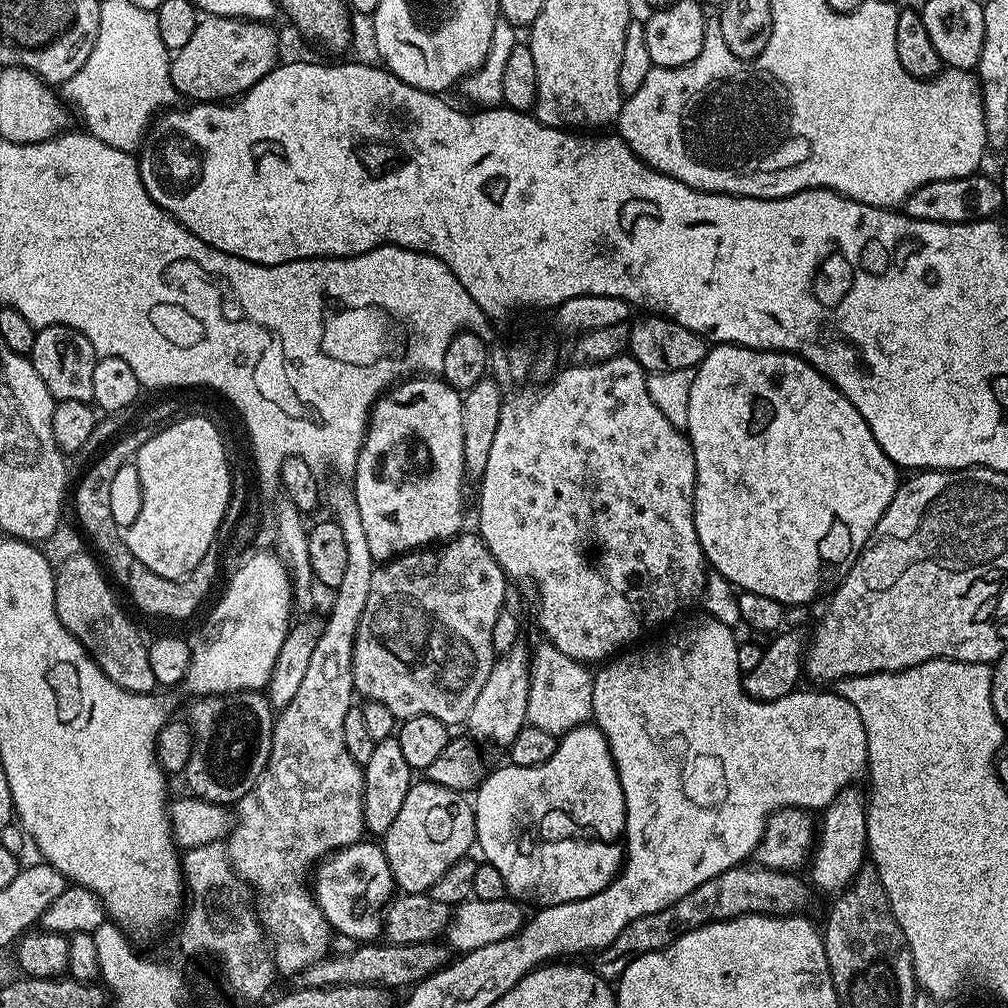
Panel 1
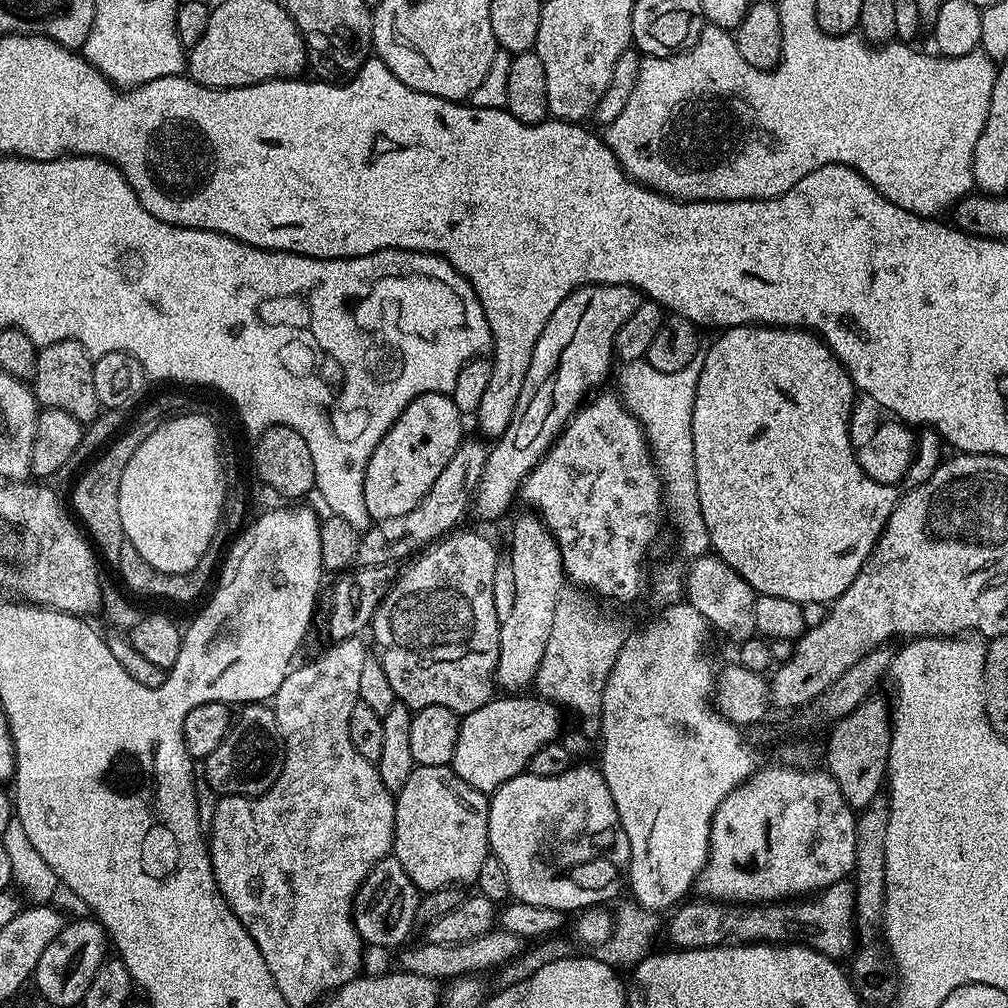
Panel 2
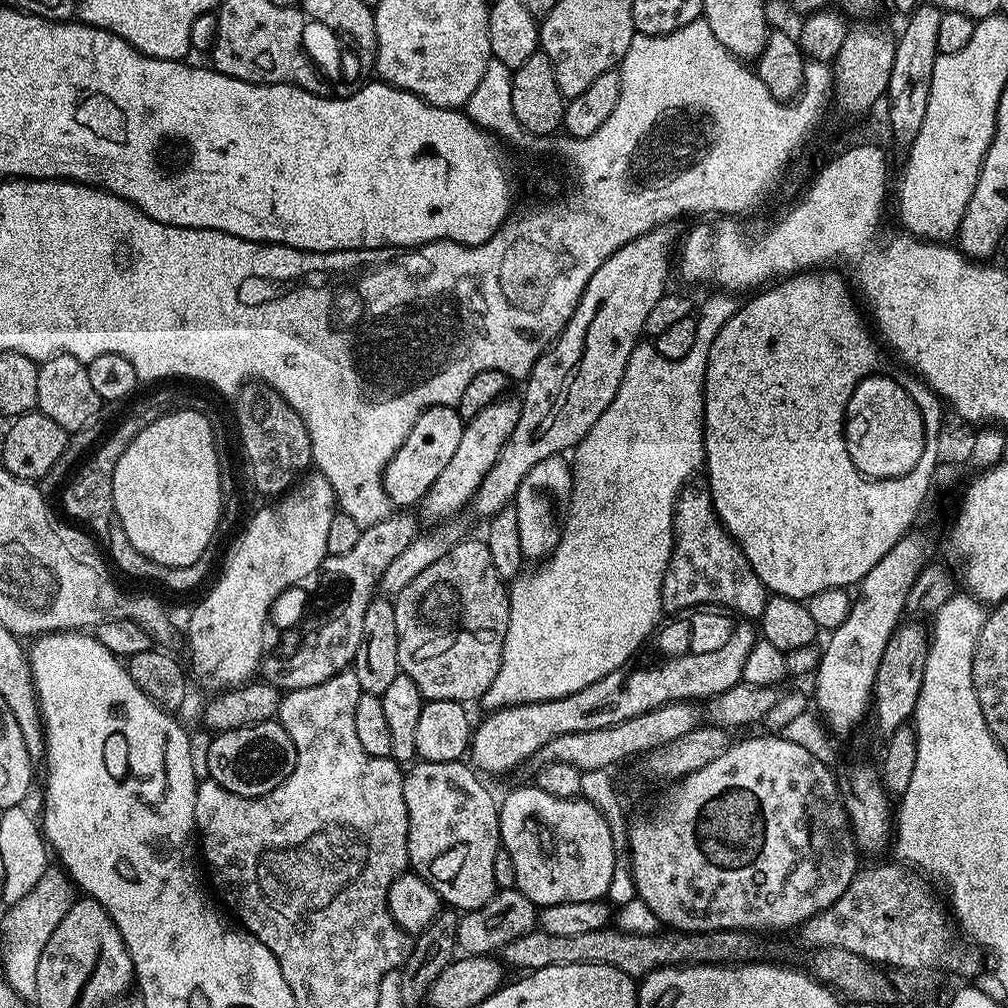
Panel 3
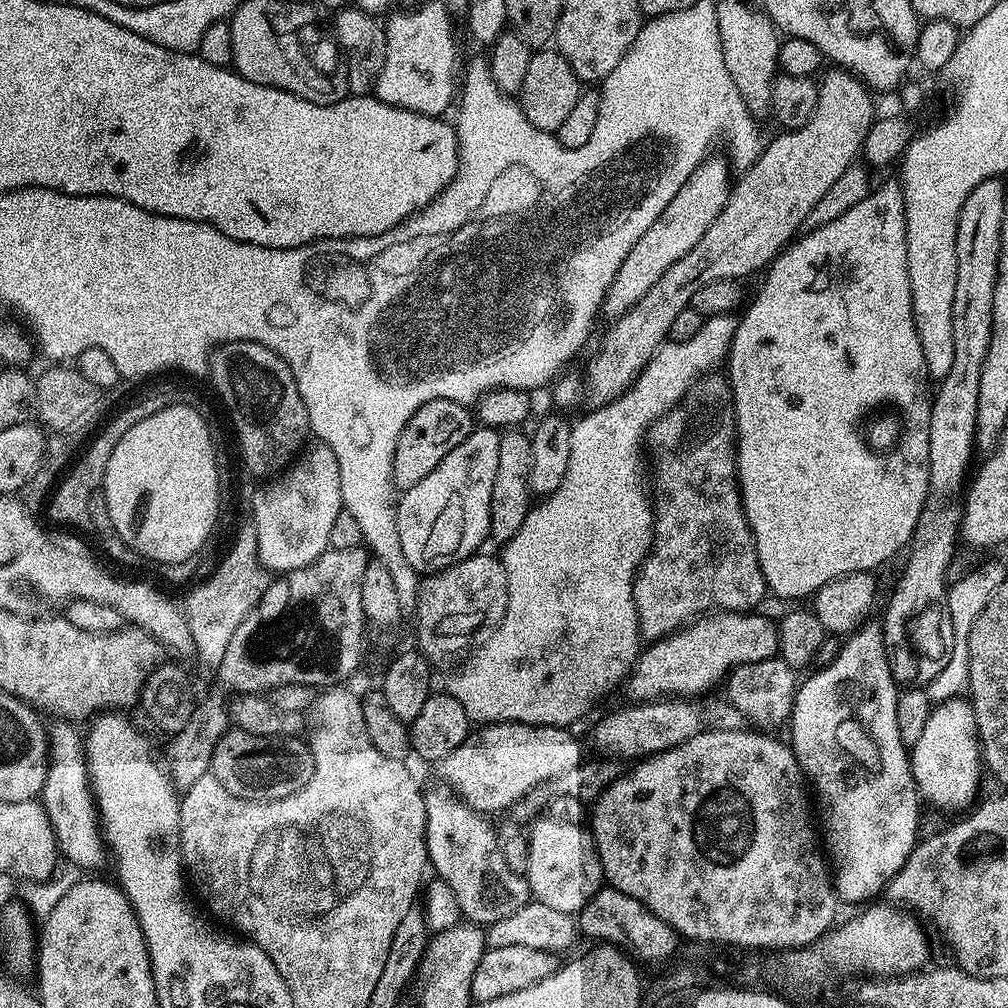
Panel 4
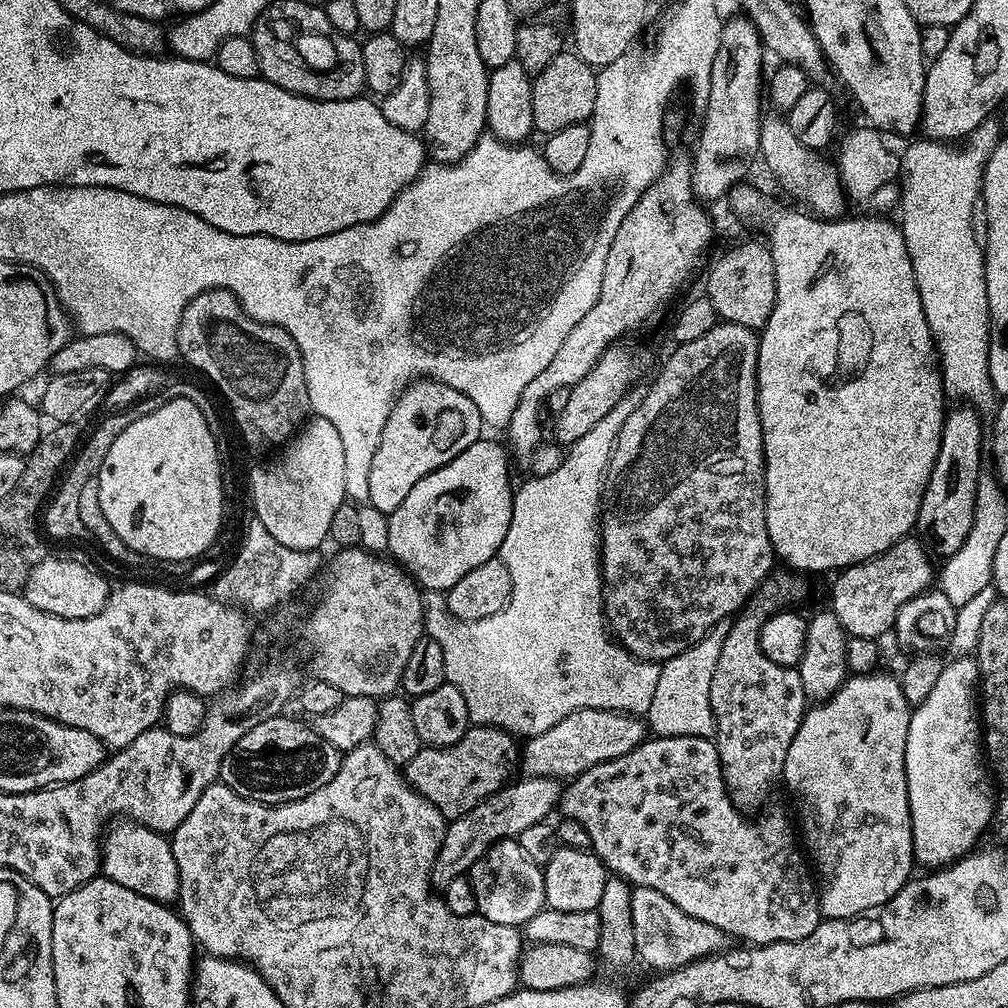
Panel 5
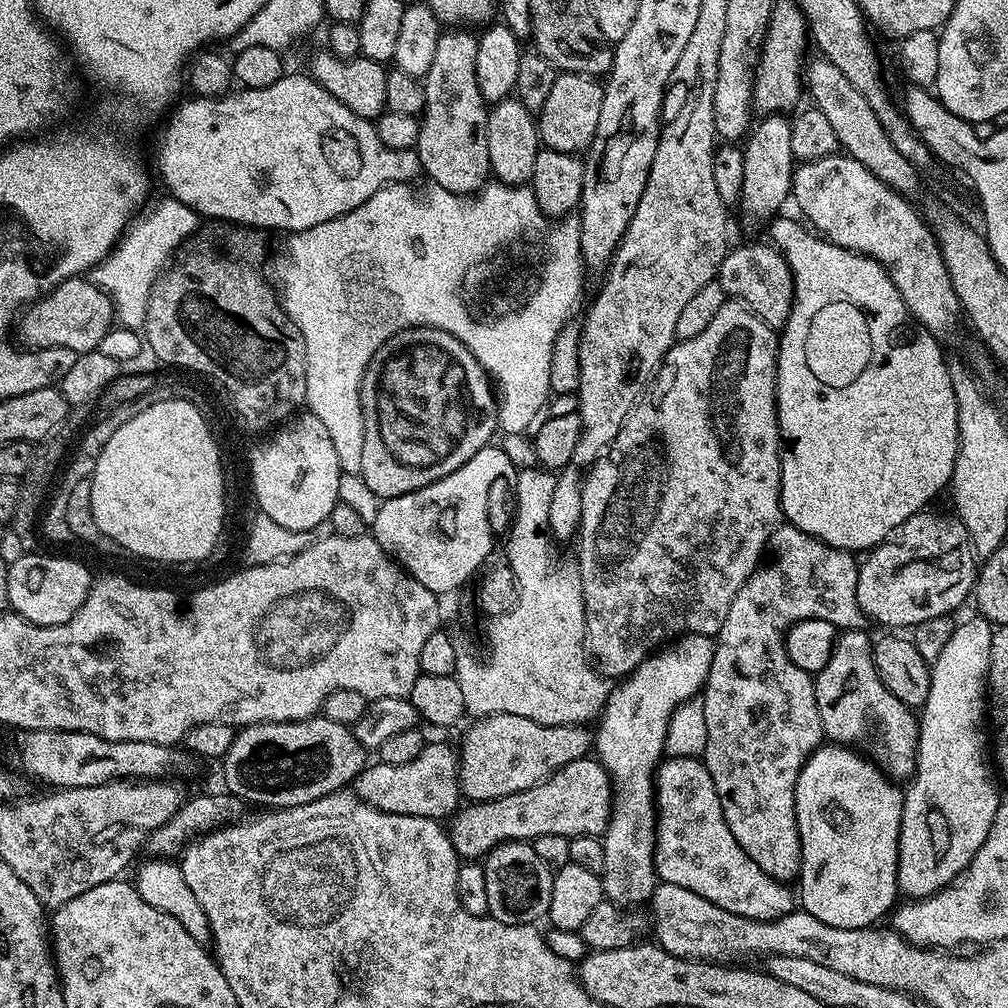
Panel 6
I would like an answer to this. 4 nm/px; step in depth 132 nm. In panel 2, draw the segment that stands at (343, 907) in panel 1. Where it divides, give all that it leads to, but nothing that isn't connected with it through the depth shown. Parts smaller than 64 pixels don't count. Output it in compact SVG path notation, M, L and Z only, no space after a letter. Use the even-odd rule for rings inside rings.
M395 854L382 857L361 882L356 899L352 901L352 921L360 939L365 945L399 949L405 943L403 940L411 934L412 927L417 927L416 911L420 905L421 895L421 889L416 887L410 874L402 870L402 862L398 862Z

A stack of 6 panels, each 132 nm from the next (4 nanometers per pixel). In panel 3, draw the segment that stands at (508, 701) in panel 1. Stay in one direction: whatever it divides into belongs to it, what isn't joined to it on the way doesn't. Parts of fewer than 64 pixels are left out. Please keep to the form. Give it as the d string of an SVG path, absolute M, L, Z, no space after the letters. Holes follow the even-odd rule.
M563 455L542 458L542 462L532 467L526 478L522 478L522 486L518 486L516 491L514 507L518 514L518 538L522 542L521 552L525 561L540 562L551 556L564 533L564 518L568 515L572 499L573 469L573 465L564 459Z

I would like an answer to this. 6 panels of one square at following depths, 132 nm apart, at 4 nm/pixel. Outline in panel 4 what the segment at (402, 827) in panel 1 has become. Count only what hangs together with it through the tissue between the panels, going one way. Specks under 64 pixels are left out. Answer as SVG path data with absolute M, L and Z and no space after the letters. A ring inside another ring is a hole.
M435 782L423 789L426 806L426 850L431 871L458 898L460 915L477 926L487 926L506 918L527 904L530 899L527 879L521 873L510 870L500 849L502 840L487 824L481 813L457 798L445 785Z

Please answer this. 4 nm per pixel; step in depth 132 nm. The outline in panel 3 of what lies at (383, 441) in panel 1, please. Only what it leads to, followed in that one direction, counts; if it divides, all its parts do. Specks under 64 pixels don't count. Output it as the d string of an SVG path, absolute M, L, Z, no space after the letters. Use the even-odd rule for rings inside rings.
M447 404L427 408L422 413L418 422L414 422L414 430L410 430L410 434L406 434L406 442L402 442L402 446L394 454L394 458L390 458L384 471L384 493L393 505L408 510L413 507L411 504L419 505L423 501L430 486L434 486L434 478L438 478L438 474L442 474L442 470L446 470L446 462L450 462L450 458L454 458L454 450L458 450L458 442L462 439L464 426L465 421L460 419L459 411Z

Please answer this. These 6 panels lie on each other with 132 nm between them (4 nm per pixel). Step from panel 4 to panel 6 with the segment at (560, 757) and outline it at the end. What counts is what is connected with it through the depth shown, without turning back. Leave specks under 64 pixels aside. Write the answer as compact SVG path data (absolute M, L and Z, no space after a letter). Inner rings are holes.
M428 742L422 754L418 754L418 758L413 758L411 762L402 762L398 766L369 763L355 778L354 794L360 803L369 804L383 812L425 816L431 820L451 817L461 803L459 800L462 800L457 749L453 745L451 748L448 744Z

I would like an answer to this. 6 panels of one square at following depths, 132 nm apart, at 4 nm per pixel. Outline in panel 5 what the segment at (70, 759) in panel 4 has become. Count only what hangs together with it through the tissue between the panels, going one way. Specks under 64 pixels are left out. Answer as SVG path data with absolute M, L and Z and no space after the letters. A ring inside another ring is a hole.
M126 819L113 823L102 836L102 872L107 879L118 882L118 886L126 886L126 890L134 890L134 894L142 894L146 898L157 900L160 904L171 905L179 901L178 862L174 862L172 841L163 832L155 832Z

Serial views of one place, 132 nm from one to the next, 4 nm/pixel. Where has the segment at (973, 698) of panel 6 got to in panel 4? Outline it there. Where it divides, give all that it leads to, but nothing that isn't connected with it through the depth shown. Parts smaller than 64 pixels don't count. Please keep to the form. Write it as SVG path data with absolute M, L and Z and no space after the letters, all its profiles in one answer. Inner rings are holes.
M964 698L939 701L933 707L930 718L918 742L910 749L912 773L916 779L916 788L925 801L928 800L940 812L960 812L971 809L977 803L980 792L980 768L982 772L982 753L980 738L976 735L976 719L971 703Z

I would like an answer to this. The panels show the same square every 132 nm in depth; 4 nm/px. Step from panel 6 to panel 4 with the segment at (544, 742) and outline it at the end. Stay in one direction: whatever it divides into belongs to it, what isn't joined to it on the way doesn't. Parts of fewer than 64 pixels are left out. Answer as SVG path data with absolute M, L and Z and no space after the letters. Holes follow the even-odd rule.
M661 698L647 702L632 702L629 708L620 708L609 716L604 716L596 724L592 736L596 739L596 748L601 757L619 758L626 762L635 758L654 756L665 752L705 731L705 713L695 708L688 698Z

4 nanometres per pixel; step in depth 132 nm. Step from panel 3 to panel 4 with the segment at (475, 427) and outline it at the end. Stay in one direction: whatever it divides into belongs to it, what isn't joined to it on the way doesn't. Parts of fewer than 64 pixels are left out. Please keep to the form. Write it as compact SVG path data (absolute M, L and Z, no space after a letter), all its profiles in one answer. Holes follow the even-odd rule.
M477 427L471 434L422 482L403 489L401 498L396 504L396 521L398 522L398 538L402 541L402 550L406 553L406 562L414 566L414 570L421 574L441 572L444 568L454 566L454 562L462 562L466 558L477 555L489 539L490 530L490 496L494 494L494 474L498 471L498 446L501 433L494 428Z

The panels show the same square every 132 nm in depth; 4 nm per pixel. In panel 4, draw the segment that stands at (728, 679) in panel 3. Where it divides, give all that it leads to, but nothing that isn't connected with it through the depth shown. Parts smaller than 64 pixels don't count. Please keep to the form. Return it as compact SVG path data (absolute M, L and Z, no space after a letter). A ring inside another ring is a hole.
M714 612L685 624L679 632L672 632L660 640L649 643L641 651L626 681L628 700L644 702L661 698L696 698L699 692L708 692L715 684L723 685L732 675L733 668L771 660L780 650L780 630L775 620L752 612Z

